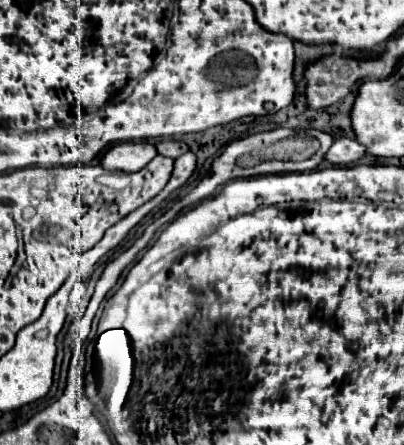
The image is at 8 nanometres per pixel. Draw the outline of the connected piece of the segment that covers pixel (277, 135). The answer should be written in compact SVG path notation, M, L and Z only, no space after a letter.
M278 127L271 131L262 131L245 138L231 141L226 150L212 162L210 174L200 180L200 184L192 190L192 198L188 204L200 202L210 198L220 184L230 178L254 178L254 176L268 176L268 174L290 174L290 172L308 172L322 164L328 146L332 144L332 136L320 130L288 130Z

